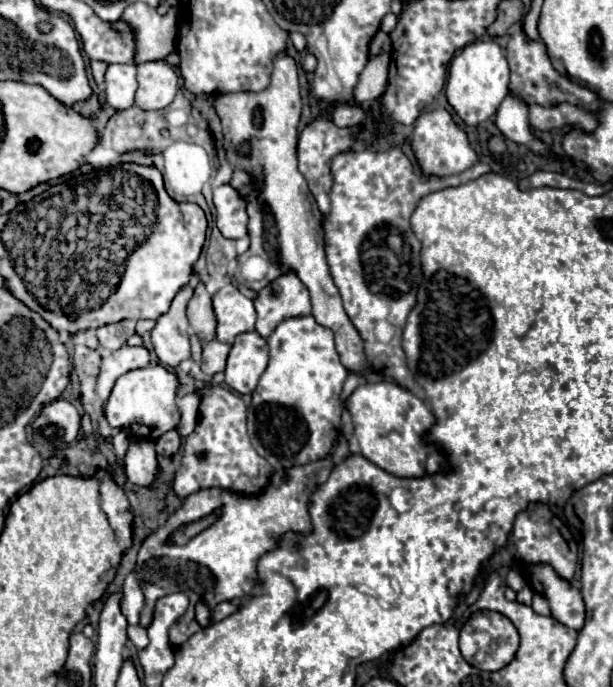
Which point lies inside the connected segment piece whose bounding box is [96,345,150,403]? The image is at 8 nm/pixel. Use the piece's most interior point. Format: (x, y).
(114, 363)

